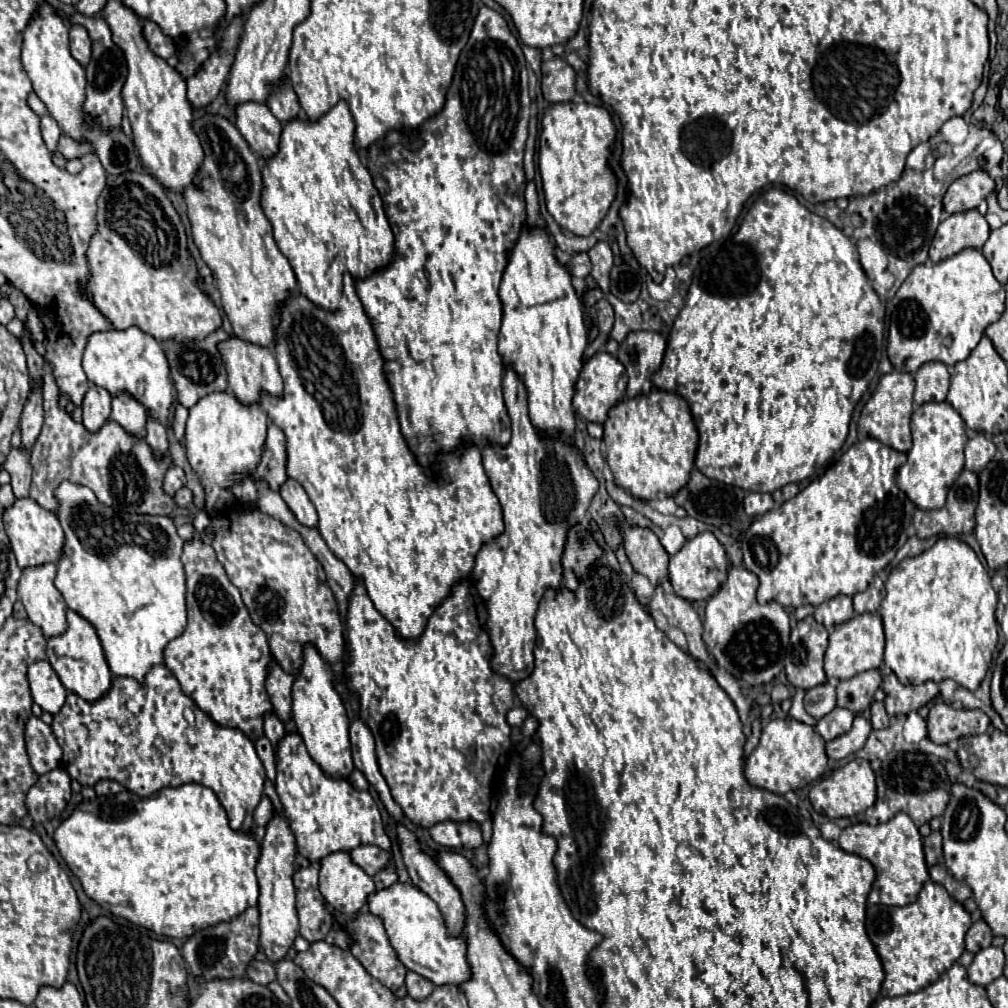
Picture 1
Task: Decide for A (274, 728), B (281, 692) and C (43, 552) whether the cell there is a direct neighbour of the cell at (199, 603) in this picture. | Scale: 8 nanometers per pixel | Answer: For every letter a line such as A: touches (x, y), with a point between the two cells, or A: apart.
A: touches (263, 721)
B: touches (265, 687)
C: apart

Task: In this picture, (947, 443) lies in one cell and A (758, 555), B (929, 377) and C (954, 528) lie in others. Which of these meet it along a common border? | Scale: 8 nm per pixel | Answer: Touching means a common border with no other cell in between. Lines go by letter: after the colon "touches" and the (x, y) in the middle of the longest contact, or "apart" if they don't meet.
A: touches (897, 473)
B: touches (930, 401)
C: touches (946, 496)

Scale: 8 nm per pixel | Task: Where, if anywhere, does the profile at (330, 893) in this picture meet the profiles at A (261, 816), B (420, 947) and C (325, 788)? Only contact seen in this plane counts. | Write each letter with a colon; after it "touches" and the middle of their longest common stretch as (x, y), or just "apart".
A: apart
B: touches (366, 898)
C: touches (332, 852)

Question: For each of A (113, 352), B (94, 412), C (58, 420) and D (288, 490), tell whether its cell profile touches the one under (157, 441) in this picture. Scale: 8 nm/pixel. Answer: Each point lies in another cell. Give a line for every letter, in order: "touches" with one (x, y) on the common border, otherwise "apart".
A: touches (156, 417)
B: apart
C: touches (153, 449)
D: apart

